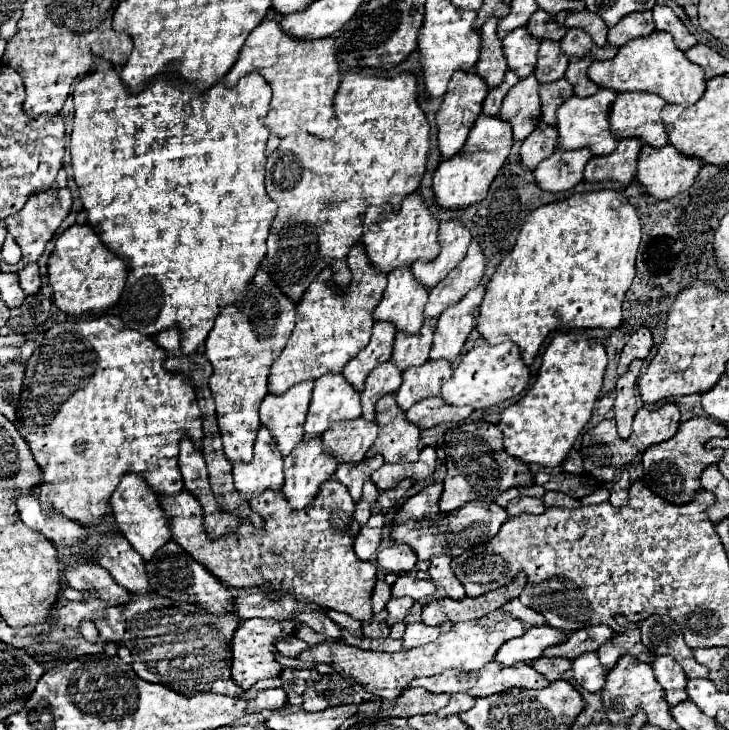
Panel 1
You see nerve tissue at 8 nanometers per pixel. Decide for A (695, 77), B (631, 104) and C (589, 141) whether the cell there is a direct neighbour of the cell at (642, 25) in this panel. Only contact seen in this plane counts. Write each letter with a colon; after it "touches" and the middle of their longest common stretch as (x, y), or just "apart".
A: touches (637, 37)
B: apart
C: apart

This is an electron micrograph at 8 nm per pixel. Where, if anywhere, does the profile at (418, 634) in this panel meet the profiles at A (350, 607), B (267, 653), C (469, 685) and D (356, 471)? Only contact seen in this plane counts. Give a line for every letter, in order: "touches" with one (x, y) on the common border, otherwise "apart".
A: apart
B: apart
C: apart
D: apart

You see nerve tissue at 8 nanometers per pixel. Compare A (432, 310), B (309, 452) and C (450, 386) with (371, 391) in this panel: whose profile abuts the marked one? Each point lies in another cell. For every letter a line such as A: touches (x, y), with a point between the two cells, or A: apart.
A: apart
B: apart
C: apart

